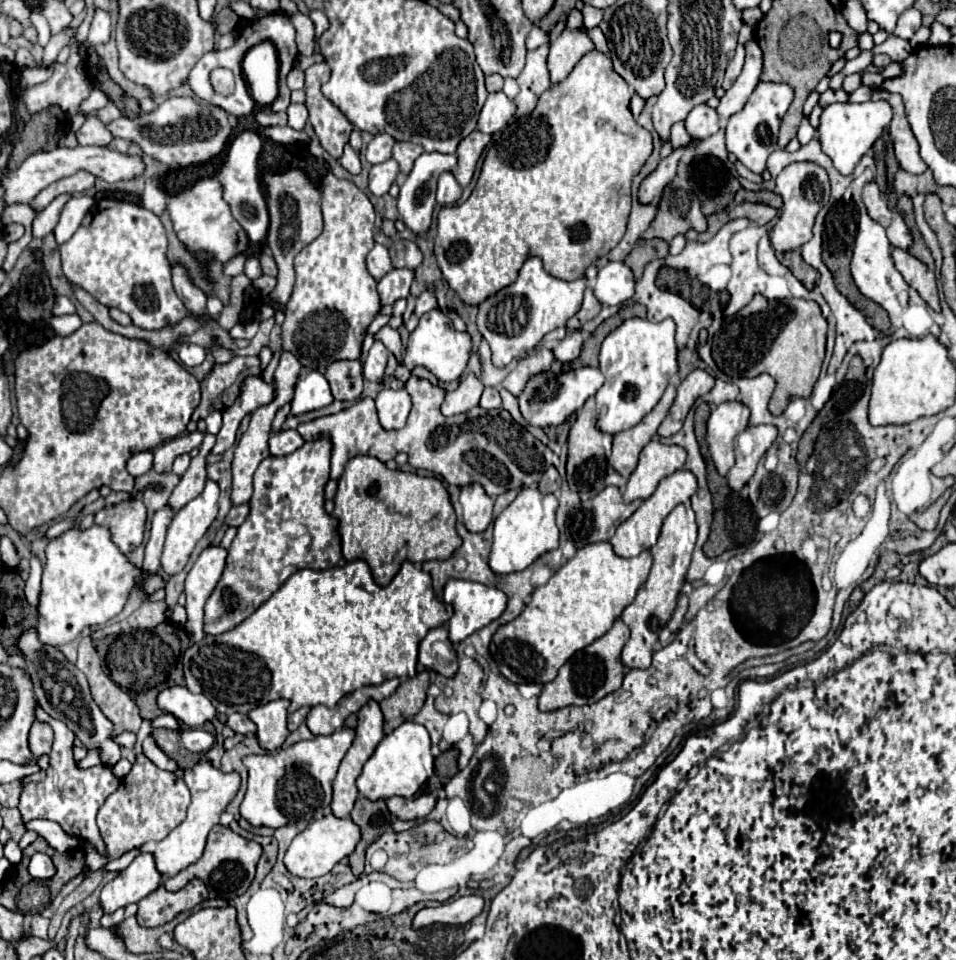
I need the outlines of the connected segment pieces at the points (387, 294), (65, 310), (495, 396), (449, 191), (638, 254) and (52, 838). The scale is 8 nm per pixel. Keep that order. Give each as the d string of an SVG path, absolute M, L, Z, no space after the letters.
M405 268L391 270L389 274L385 274L385 278L381 278L377 284L381 304L393 304L399 298L407 298L411 280L413 280L413 270L405 270Z
M57 296L55 298L55 306L53 306L53 314L55 316L61 316L61 314L73 314L75 312L75 306L69 298L65 296Z
M485 388L483 396L481 396L479 406L481 406L481 408L485 408L485 410L501 408L501 396L499 396L499 390L497 390L497 388Z
M443 172L437 182L437 202L441 206L451 206L461 198L461 186L455 180L453 172Z
M655 238L655 240L639 240L639 242L635 244L635 248L629 252L629 256L625 258L625 264L633 270L635 280L641 278L643 268L645 268L651 260L655 260L655 258L665 258L665 256L669 254L667 248L669 248L667 242L665 242L665 240L659 240L659 238Z
M35 818L35 820L25 822L25 828L37 832L39 836L43 836L53 848L61 846L61 852L67 852L67 850L73 850L73 848L79 846L79 840L69 836L57 822Z

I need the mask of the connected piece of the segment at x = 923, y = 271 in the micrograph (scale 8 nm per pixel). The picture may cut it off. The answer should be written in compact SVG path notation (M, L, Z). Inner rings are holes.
M893 248L891 252L895 268L903 274L905 282L919 292L919 296L935 310L939 312L939 296L937 296L937 284L935 284L935 274L915 256L911 256L907 250Z

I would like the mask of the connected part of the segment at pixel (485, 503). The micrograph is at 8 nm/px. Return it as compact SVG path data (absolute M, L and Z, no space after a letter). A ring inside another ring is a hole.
M481 484L461 488L459 496L463 524L469 532L483 532L493 520L493 498L485 494Z

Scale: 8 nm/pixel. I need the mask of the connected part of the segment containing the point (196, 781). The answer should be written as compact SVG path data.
M201 760L197 762L193 768L187 768L185 770L185 784L189 786L191 790L191 806L187 810L187 818L167 836L163 838L153 856L155 856L155 862L157 862L157 870L169 878L169 876L175 876L179 874L181 870L185 870L189 864L197 862L201 856L203 856L203 850L205 850L205 842L207 842L207 834L209 830L219 824L219 816L223 814L223 810L227 808L227 804L235 798L237 790L239 790L239 774L237 772L231 772L231 774L225 774L217 768L213 768L209 762Z

